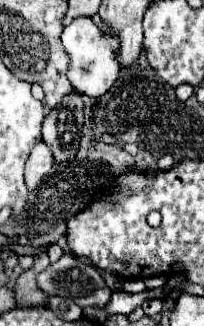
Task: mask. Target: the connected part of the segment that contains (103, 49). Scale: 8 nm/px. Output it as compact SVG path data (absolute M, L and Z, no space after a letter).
M78 17L64 27L62 45L70 55L70 69L68 69L70 83L74 83L74 87L84 95L102 97L114 85L120 73L120 65L116 61L118 41L104 37L90 17Z

